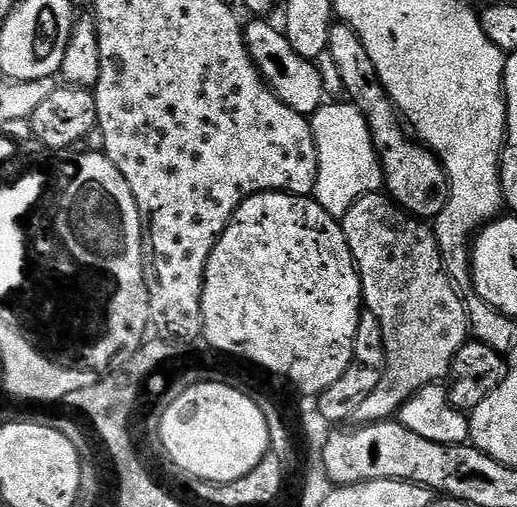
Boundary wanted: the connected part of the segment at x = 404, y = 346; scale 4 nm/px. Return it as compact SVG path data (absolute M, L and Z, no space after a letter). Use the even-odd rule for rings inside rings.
M379 191L358 198L342 219L346 242L352 251L364 291L364 308L378 318L382 338L386 342L386 366L382 382L356 411L357 425L388 422L399 413L400 407L420 388L440 384L451 373L452 363L463 344L470 339L468 309L448 272L435 240L433 229L423 219L404 211L391 196Z

